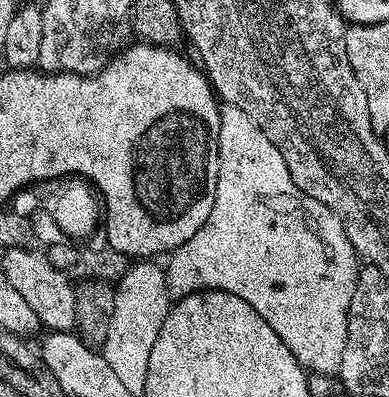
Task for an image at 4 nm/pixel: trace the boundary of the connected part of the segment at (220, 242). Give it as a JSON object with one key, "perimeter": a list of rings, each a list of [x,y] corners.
{"perimeter":[[[224,103],[220,107],[220,128],[216,144],[218,145],[218,189],[214,197],[214,209],[210,209],[210,217],[206,217],[202,229],[198,229],[198,233],[194,233],[190,241],[186,241],[167,256],[164,276],[169,296],[177,300],[191,295],[193,291],[234,293],[234,297],[242,297],[242,301],[253,307],[268,322],[270,329],[278,333],[282,341],[286,341],[286,347],[290,349],[290,353],[294,353],[294,357],[298,357],[305,371],[315,373],[317,376],[335,376],[342,365],[342,349],[346,349],[350,297],[354,297],[354,285],[361,269],[357,253],[346,237],[346,229],[342,229],[342,221],[338,221],[338,217],[326,204],[322,201],[314,201],[314,197],[302,193],[302,189],[294,185],[294,177],[290,177],[290,169],[286,169],[286,161],[282,161],[282,153],[278,153],[274,141],[270,141],[270,137],[266,137],[266,133],[258,129],[256,122],[245,111],[238,109],[238,105]]]}

